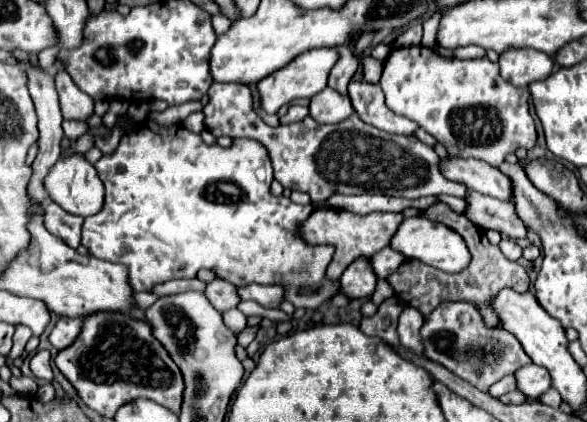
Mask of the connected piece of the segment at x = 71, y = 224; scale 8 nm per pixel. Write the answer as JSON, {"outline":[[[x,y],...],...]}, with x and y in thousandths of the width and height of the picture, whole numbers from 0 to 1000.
{"outline":[[[77,483],[77,540],[90,550],[90,559],[111,569],[121,588],[138,583],[138,531],[141,517],[111,502],[101,483]]]}

